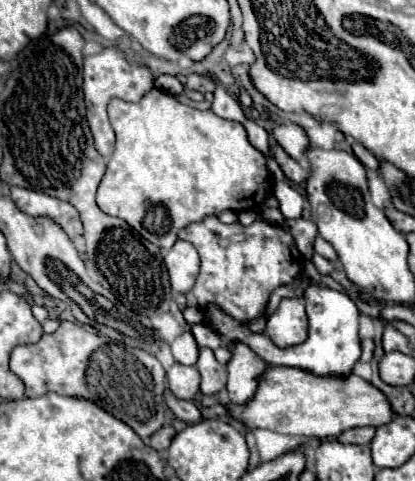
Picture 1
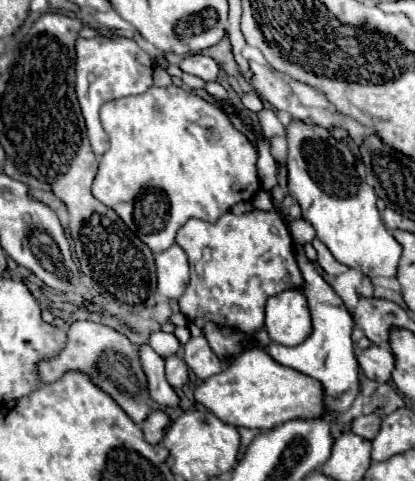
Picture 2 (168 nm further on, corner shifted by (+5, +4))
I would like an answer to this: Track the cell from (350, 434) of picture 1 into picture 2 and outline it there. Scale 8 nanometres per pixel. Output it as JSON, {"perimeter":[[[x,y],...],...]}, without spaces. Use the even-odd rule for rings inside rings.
{"perimeter":[[[368,414],[368,416],[360,416],[352,422],[352,432],[366,438],[366,440],[372,440],[378,430],[380,430],[380,416],[378,414]]]}

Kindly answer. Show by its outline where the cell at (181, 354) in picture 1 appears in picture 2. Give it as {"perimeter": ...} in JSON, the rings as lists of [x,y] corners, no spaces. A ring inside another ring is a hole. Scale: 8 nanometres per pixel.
{"perimeter":[[[152,332],[150,334],[150,340],[148,344],[162,356],[162,358],[168,358],[168,354],[176,354],[178,348],[180,348],[180,342],[174,334],[166,334],[166,332]]]}

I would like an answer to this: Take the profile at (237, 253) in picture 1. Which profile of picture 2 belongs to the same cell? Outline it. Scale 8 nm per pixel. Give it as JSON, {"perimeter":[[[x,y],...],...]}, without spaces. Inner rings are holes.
{"perimeter":[[[252,210],[242,216],[228,212],[214,224],[192,218],[178,230],[176,244],[186,252],[192,274],[184,296],[178,300],[180,312],[202,328],[222,364],[228,356],[238,356],[250,336],[264,326],[264,304],[270,296],[288,288],[304,288],[288,228],[272,210]],[[198,262],[204,268],[202,278],[196,274]]]}

